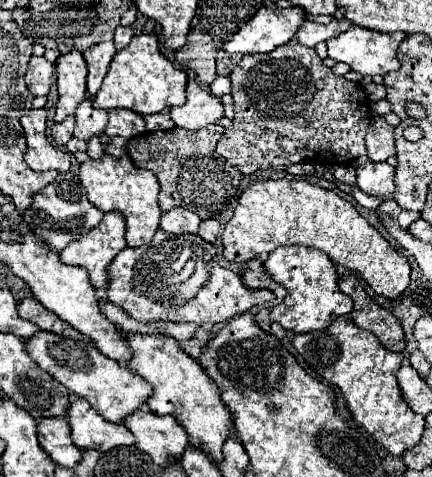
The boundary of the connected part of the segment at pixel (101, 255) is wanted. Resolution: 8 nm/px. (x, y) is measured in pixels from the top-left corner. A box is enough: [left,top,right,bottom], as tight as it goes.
[58,212,126,290]

